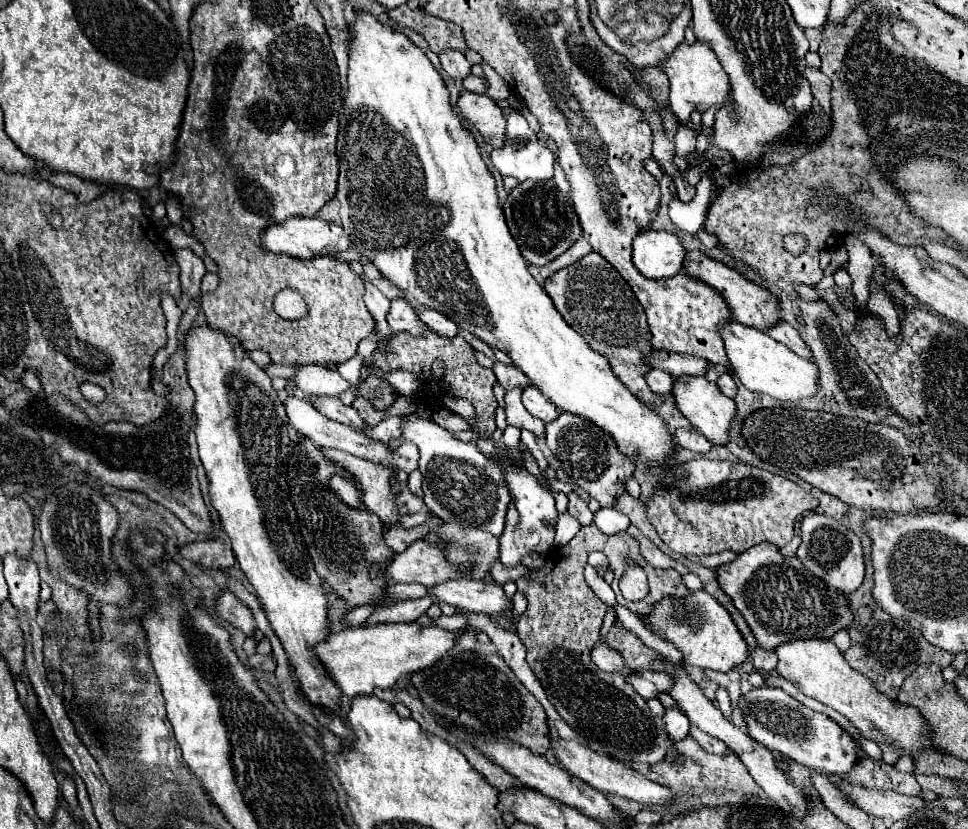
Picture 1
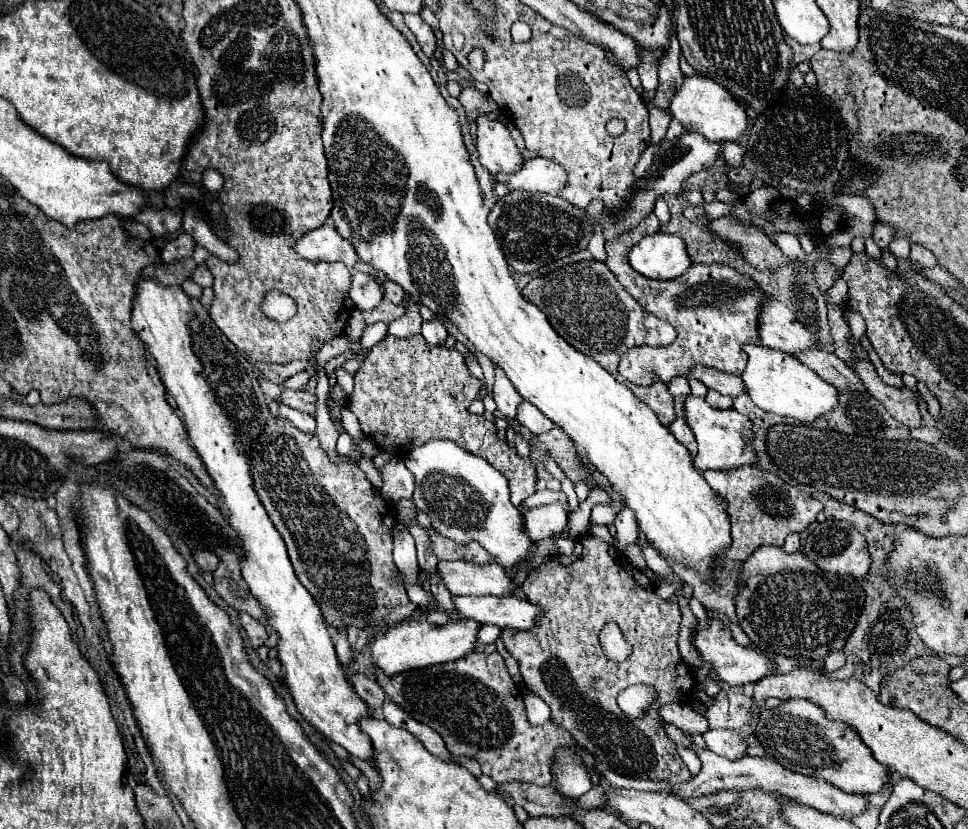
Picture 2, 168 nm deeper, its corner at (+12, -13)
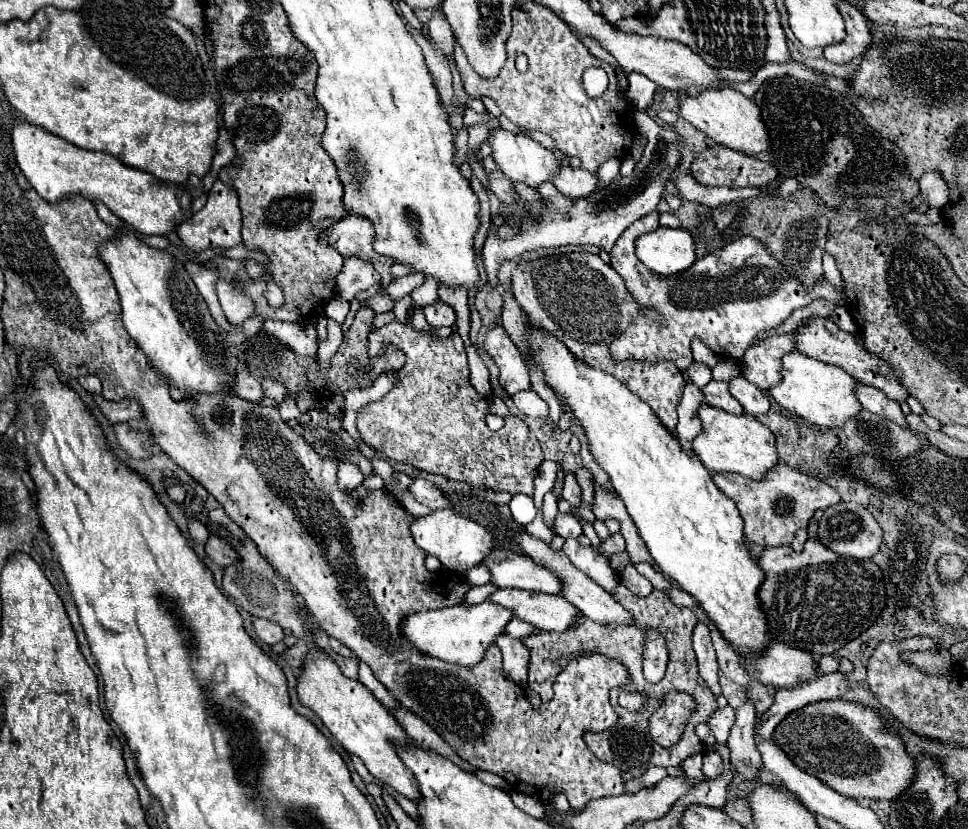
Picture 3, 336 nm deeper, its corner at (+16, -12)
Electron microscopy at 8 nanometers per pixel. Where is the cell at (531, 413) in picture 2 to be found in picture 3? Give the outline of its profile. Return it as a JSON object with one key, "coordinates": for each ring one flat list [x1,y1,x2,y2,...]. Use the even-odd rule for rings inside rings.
{"coordinates":[[520,391,512,397,520,413,532,419,548,419,548,405,536,395,536,391]]}

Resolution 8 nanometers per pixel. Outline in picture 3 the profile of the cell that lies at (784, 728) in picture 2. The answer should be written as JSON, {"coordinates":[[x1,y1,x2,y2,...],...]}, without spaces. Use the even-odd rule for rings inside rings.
{"coordinates":[[820,701,808,703,800,711,792,711,776,727,774,743,808,775,828,783,834,791,852,799,894,799,914,777,914,759,906,753,900,737,884,729,884,719,878,711,848,703,848,701]]}

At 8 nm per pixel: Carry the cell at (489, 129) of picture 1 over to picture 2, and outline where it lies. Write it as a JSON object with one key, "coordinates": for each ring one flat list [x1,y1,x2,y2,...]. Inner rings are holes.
{"coordinates":[[478,116,478,140,476,148,480,154,480,164,488,168,490,174,512,174,524,164,524,156,518,150,508,128,488,116]]}

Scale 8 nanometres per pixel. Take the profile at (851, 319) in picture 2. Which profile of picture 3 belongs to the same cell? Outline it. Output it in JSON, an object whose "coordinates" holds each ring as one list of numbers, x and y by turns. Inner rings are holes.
{"coordinates":[[792,351,790,355,784,355,780,375,782,375,780,383,776,387,770,387,768,395,782,409,806,419,808,423,826,425,826,427,842,427,846,419,858,415,860,411,860,403,856,401,852,393,856,379,836,365,828,365,828,363,810,359,798,351]]}

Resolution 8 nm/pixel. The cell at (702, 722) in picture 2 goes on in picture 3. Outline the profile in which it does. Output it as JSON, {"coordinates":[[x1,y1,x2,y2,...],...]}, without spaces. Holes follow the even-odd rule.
{"coordinates":[[724,707,724,709,714,711,706,721,706,725,710,727,710,731,714,733,718,743,726,743,732,723,734,723,734,709,732,707]]}

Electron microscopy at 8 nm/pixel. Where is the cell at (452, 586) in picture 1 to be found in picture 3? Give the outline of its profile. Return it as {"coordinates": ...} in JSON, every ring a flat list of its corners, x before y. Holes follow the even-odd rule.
{"coordinates":[[498,589,488,597,488,601,512,611,512,617,530,623,538,631,564,631,574,623,574,617,580,613,562,595,536,591]]}

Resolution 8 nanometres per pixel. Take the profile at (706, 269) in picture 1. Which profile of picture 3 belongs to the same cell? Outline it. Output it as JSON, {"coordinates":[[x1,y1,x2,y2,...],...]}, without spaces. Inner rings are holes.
{"coordinates":[[814,317,814,319,804,319,794,331,794,343,796,343,796,349,812,359,818,359,818,361,824,361,824,363,830,363,830,365,836,365,836,367,842,367,846,373,850,373,854,379,860,379,862,383,868,383,872,387,878,387,880,391,884,391,890,399,894,401,906,401,908,397,908,391,894,379,890,367,882,361,882,359,876,359,874,355,870,355,866,349,862,349,856,341,854,341,854,335,852,333,846,333,842,331,832,319,824,319,824,317]]}

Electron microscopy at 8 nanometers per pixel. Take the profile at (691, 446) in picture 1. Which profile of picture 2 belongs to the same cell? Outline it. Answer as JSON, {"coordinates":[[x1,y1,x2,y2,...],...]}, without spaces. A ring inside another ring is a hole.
{"coordinates":[[678,416,678,418,672,422,670,430,672,430,672,434,676,436,676,440,680,440,680,442,690,450,692,456,696,456,696,438,694,438,694,432,690,430,690,426,686,424,686,418,684,418,684,416]]}

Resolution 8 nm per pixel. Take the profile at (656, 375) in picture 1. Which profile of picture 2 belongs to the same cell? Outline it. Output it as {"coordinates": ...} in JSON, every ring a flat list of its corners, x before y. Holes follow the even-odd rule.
{"coordinates":[[676,376,672,382,668,382,668,388,670,388,670,392,674,394,676,404,678,404,678,398,682,398,682,400,684,400,684,396,688,396,688,394,690,394,688,378,682,378,682,376]]}

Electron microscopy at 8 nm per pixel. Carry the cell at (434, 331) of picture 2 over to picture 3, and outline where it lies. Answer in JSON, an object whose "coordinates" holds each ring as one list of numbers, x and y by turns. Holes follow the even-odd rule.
{"coordinates":[[445,303,428,305,423,309,425,319,431,327,451,327,454,324,454,310]]}

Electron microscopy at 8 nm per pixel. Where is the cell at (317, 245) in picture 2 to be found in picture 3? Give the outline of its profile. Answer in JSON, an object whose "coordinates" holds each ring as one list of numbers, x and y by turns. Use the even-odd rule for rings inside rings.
{"coordinates":[[346,215,344,219,336,221,330,229,324,231,324,239,342,257,360,255,360,259,368,259,368,263,372,263,372,267,376,267,376,271,380,273,384,287,392,281,390,265,394,261,390,257,374,253,374,249,372,249,374,227,368,219,362,219,356,215]]}

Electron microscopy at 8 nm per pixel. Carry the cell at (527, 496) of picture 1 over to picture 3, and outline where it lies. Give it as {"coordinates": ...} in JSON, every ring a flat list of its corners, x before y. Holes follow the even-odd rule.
{"coordinates":[[558,513,556,519,554,519,554,523,552,523,552,527,554,527,554,533,560,535,560,537,564,537,564,539,582,535,580,523,572,515,566,515,566,513]]}

